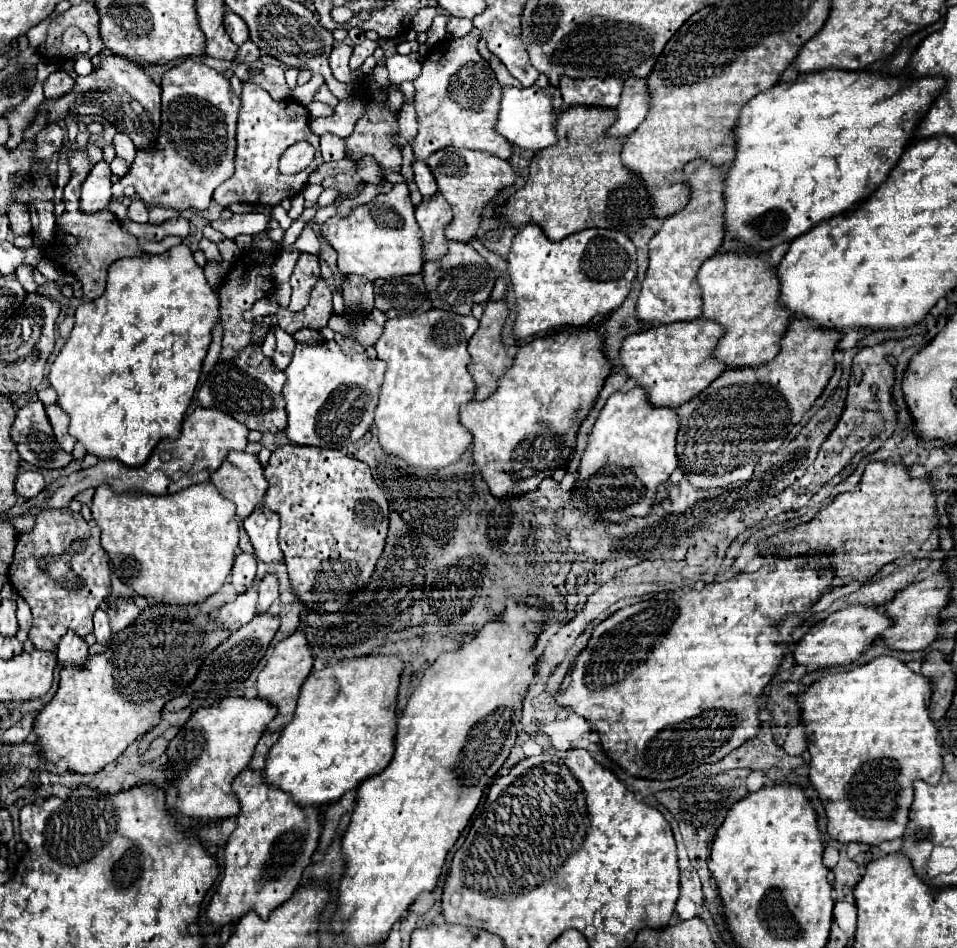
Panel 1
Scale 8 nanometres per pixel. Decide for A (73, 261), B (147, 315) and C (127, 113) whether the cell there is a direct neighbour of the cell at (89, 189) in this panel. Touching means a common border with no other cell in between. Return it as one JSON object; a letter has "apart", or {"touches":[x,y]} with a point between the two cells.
{"A":{"touches":[79,198]},"B":"apart","C":"apart"}

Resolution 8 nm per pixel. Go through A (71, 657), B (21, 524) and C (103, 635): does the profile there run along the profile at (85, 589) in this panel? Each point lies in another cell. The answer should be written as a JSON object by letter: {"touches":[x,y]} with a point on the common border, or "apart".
{"A":{"touches":[64,635]},"B":{"touches":[33,523]},"C":{"touches":[93,619]}}

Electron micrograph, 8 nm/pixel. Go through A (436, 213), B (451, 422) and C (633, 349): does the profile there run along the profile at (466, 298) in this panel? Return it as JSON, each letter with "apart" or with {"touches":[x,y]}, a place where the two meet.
{"A":{"touches":[441,257]},"B":{"touches":[451,312]},"C":"apart"}

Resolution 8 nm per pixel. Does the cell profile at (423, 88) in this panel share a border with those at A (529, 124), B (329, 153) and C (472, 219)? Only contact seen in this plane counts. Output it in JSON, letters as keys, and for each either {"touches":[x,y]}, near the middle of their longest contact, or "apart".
{"A":{"touches":[496,118]},"B":"apart","C":{"touches":[468,149]}}

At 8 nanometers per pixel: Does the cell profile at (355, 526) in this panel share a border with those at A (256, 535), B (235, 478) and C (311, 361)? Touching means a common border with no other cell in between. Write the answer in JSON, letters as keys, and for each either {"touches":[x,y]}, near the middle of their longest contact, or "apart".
{"A":{"touches":[278,528]},"B":{"touches":[267,486]},"C":{"touches":[318,447]}}

